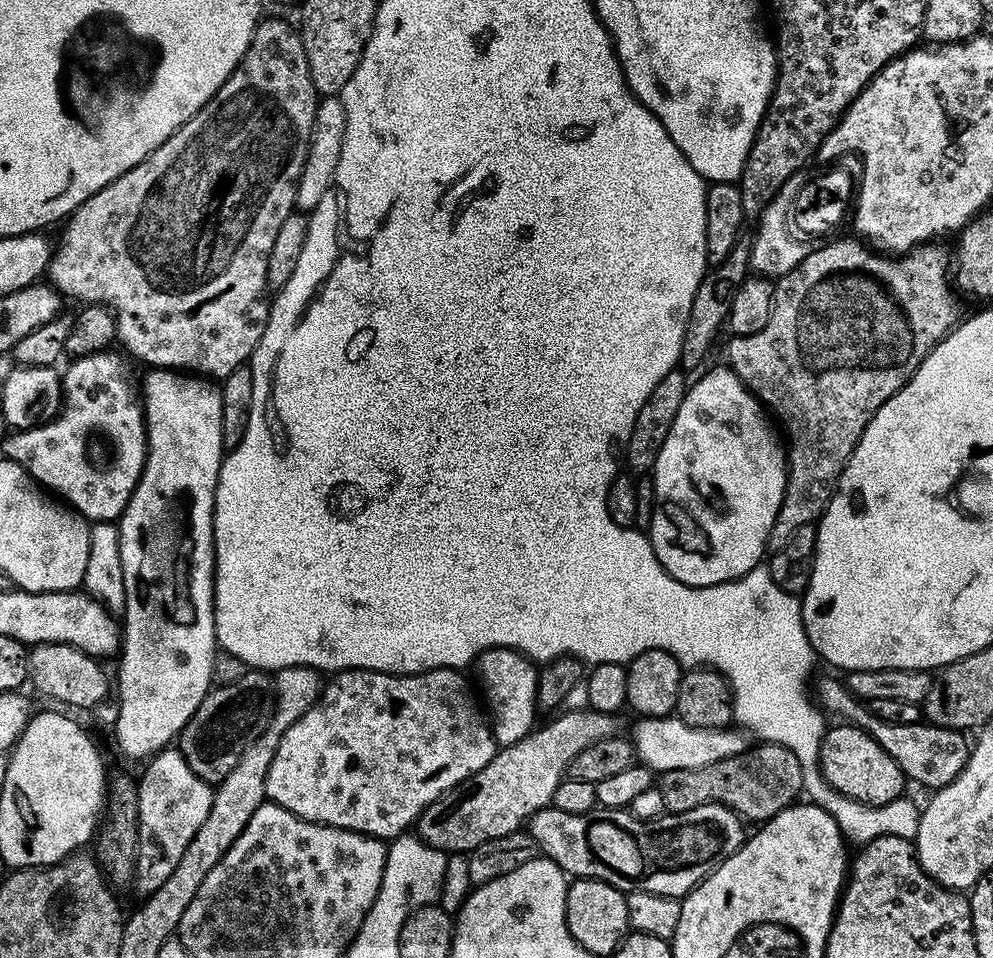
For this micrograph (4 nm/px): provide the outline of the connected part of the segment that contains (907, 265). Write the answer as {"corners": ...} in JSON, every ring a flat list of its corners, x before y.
{"corners":[[856,240,816,246,808,257,775,281,770,322,758,334,729,339,727,363,732,371,765,409,776,411,788,431,786,494,768,535,769,553,782,550,794,530,816,524,824,515,842,470,870,418,916,373,933,346,962,319,960,304,952,297,950,252,943,248,943,243,918,244,912,251,893,258]]}

